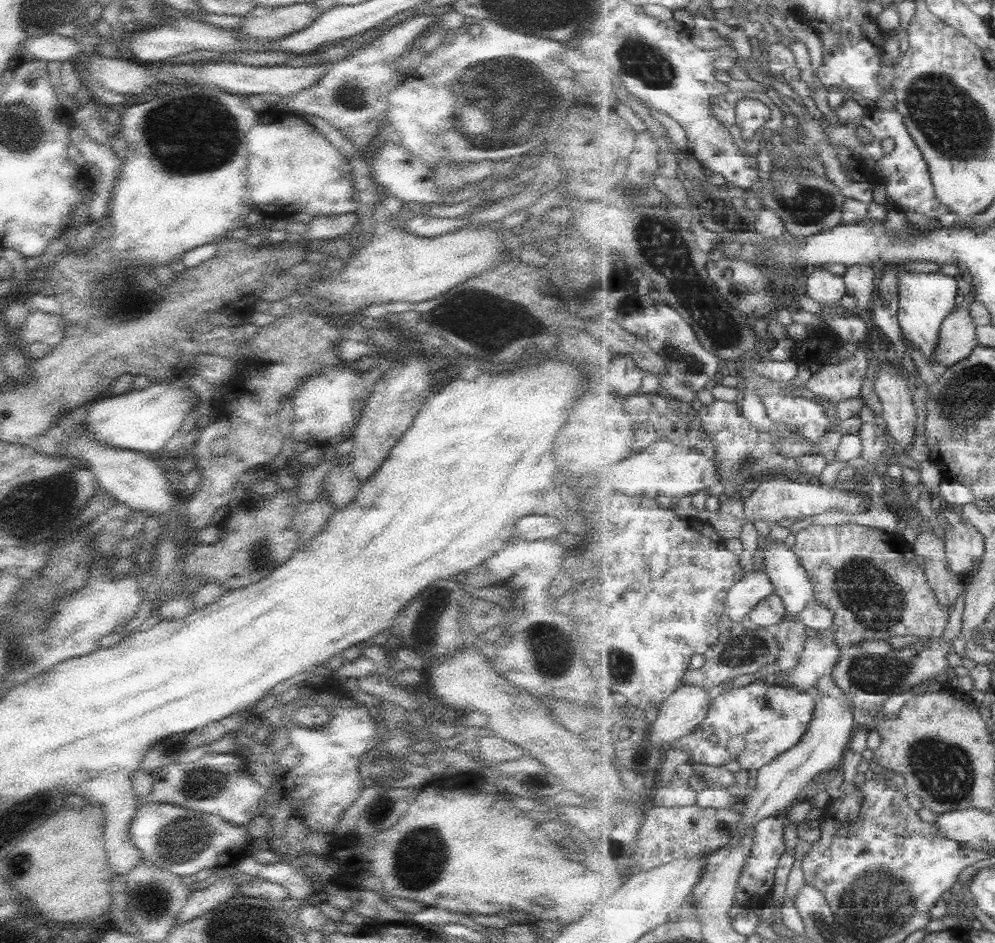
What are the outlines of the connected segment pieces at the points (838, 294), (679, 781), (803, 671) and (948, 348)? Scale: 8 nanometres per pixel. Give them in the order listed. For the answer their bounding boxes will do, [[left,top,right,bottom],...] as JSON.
[[806,267,846,307],[651,775,698,808],[778,632,840,690],[933,304,977,366]]

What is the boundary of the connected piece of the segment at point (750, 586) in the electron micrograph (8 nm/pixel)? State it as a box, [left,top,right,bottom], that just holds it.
[725,571,775,623]

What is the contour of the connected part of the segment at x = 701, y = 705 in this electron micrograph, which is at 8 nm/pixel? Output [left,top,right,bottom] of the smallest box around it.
[650,684,712,748]

